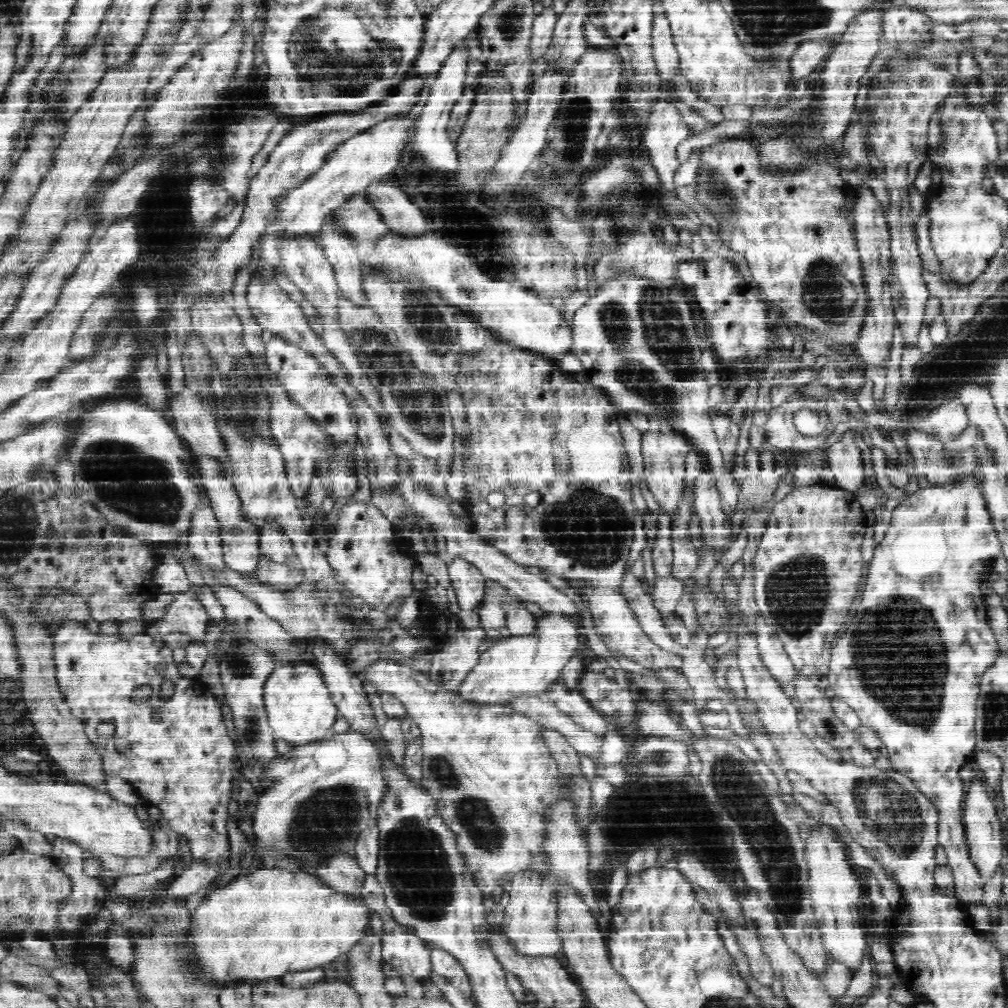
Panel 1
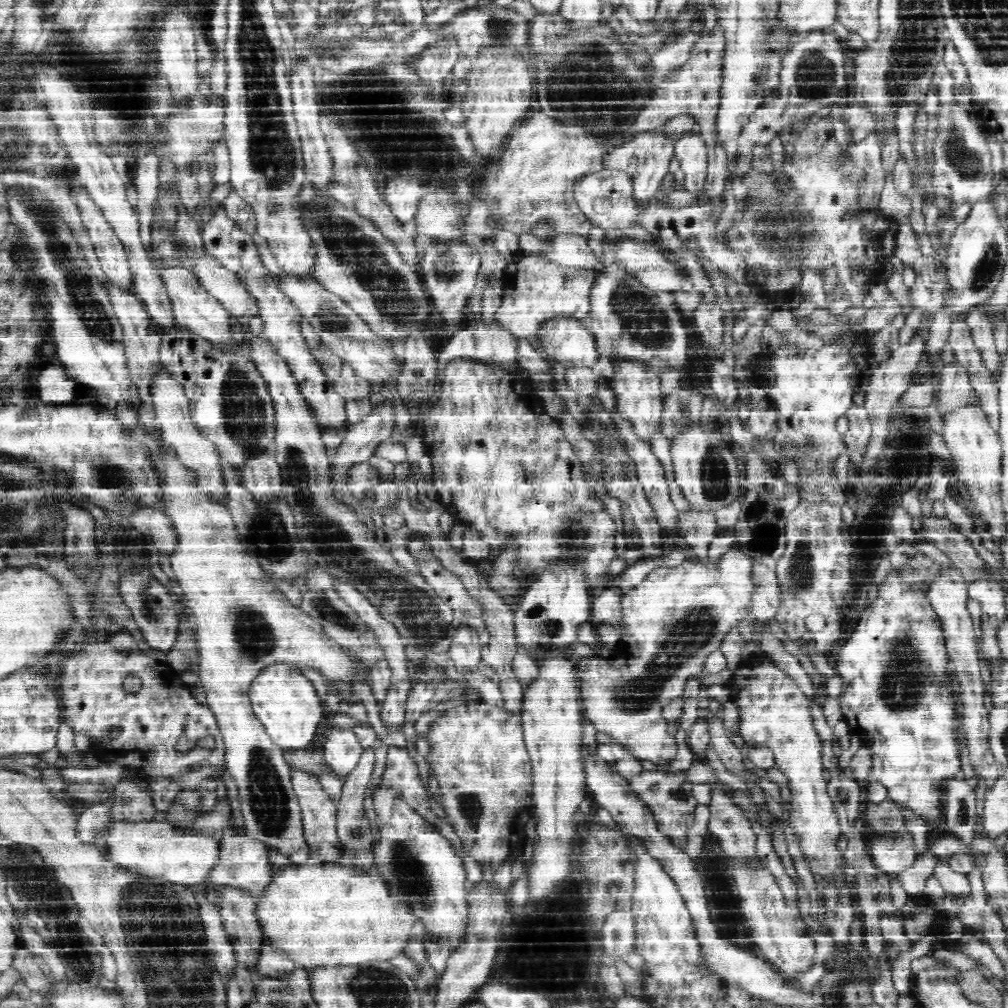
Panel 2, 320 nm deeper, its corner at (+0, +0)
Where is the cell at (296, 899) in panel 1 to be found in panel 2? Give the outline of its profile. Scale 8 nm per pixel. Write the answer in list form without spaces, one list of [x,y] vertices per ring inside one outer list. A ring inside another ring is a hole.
[[[310,861],[306,864],[291,863],[281,866],[278,870],[274,871],[272,878],[268,880],[268,884],[260,890],[260,894],[253,897],[254,915],[256,915],[256,922],[258,922],[258,927],[260,927],[264,943],[268,942],[272,948],[282,950],[288,960],[298,962],[298,966],[300,967],[312,970],[364,964],[371,960],[388,960],[392,956],[396,956],[396,954],[400,955],[401,950],[404,950],[404,946],[406,946],[406,940],[408,940],[408,934],[410,934],[410,926],[417,921],[416,917],[408,913],[408,909],[404,909],[404,904],[400,904],[400,901],[392,898],[392,896],[388,896],[388,894],[388,887],[386,887],[386,883],[380,878],[376,870],[370,874],[359,874],[352,866],[347,865],[323,864],[322,862],[315,861]]]

